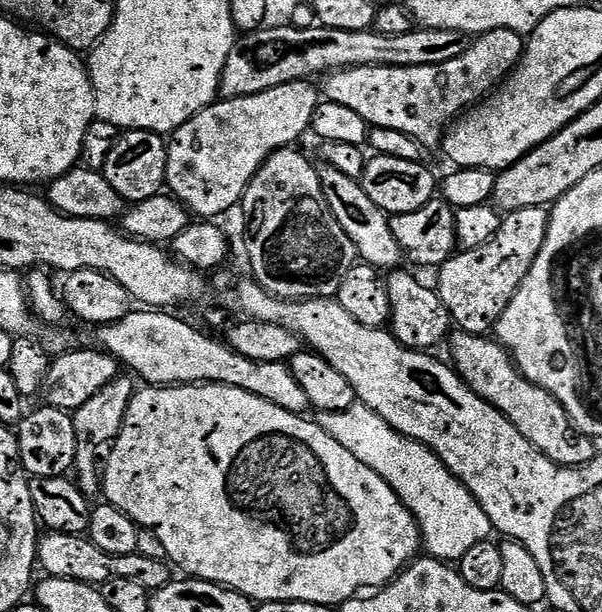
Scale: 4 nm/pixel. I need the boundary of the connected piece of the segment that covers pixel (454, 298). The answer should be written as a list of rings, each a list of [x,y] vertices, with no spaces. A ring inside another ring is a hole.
[[[544,206],[510,210],[502,217],[499,232],[487,244],[474,250],[454,253],[436,271],[435,289],[443,304],[447,304],[452,325],[466,334],[488,335],[499,316],[515,296],[523,276],[531,272],[539,248],[547,236],[549,210]]]

